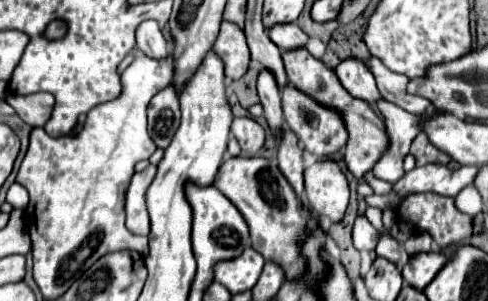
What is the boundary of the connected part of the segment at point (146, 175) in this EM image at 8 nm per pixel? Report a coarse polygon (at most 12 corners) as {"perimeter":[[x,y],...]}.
{"perimeter":[[155,165],[135,173],[125,195],[126,227],[149,235],[145,193]]}

